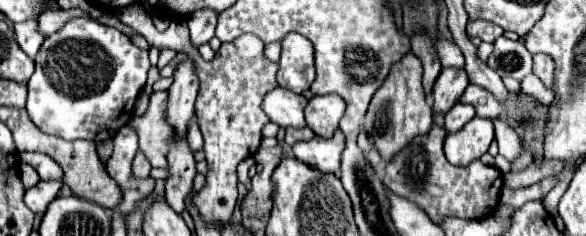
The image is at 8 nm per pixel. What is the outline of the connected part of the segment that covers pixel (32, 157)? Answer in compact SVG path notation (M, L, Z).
M21 152L19 154L21 164L29 164L37 170L41 180L63 180L63 170L57 166L57 162L45 154L39 152Z

